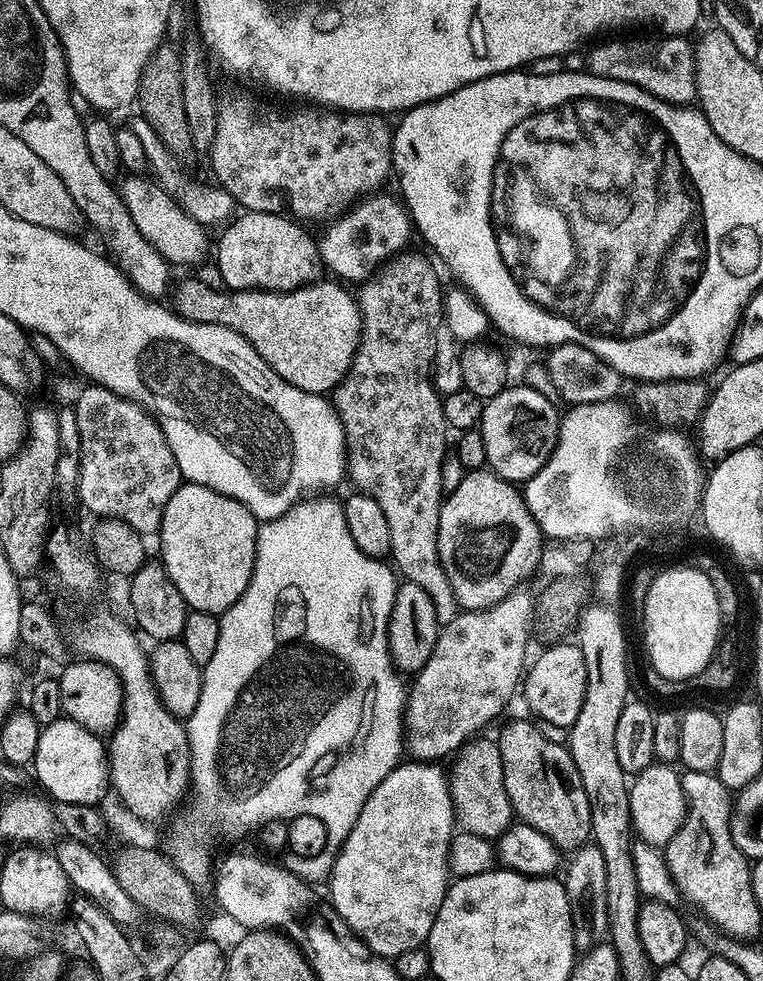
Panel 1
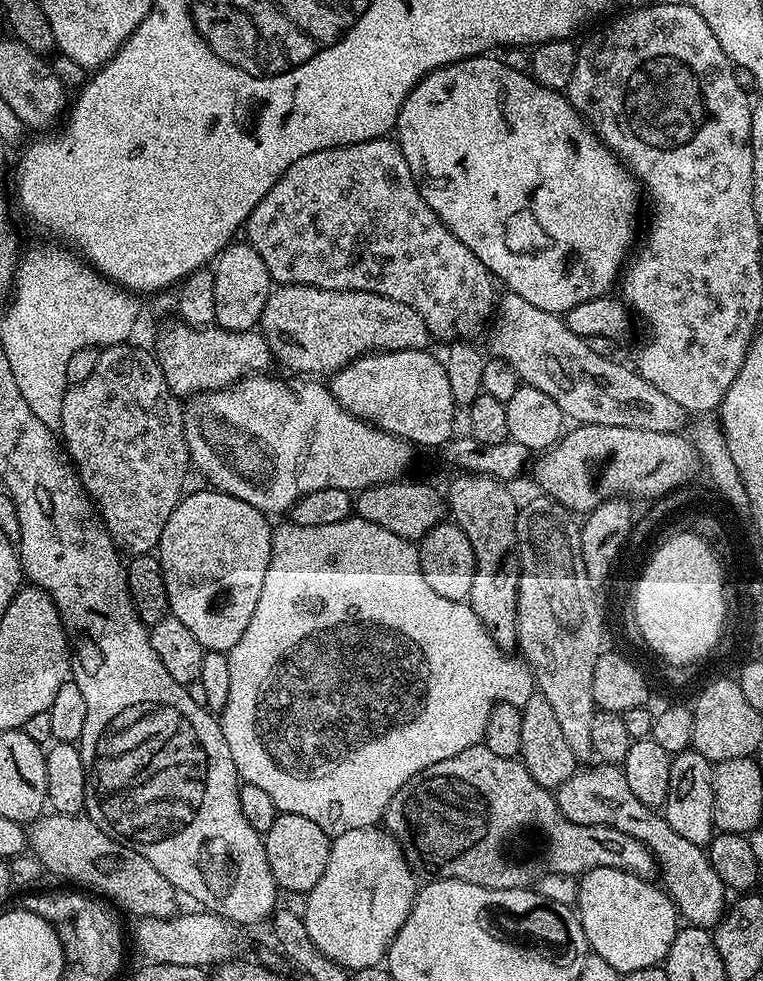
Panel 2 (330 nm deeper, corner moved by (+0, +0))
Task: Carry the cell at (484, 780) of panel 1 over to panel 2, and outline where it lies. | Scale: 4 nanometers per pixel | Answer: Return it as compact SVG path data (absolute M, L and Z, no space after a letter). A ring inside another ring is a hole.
M597 763L597 768L588 768L577 771L576 775L571 776L566 782L562 782L560 788L555 789L556 804L560 808L560 812L570 822L578 822L582 826L607 826L614 830L622 830L622 834L630 834L630 838L638 838L638 842L642 842L652 851L656 858L659 875L664 875L662 879L663 887L669 896L672 897L673 904L676 905L679 915L684 916L689 925L715 929L720 919L724 917L726 911L726 889L722 878L718 878L714 866L708 861L708 853L701 845L690 842L686 838L682 838L682 834L676 833L670 822L666 822L666 818L657 809L646 806L646 802L641 802L637 796L630 791L630 786L626 782L626 774L623 767L618 764Z

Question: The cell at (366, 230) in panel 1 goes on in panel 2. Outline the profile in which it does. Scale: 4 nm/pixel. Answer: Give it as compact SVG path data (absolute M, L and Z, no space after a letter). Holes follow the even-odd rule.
M381 138L378 140L367 140L357 144L345 144L342 148L323 148L314 154L306 154L298 158L284 173L270 186L270 190L254 206L254 210L248 215L246 225L247 243L254 250L258 250L258 258L266 262L266 270L271 274L277 285L281 284L305 284L315 288L345 288L346 290L358 290L359 292L373 292L379 296L390 298L394 302L406 302L428 324L428 331L433 337L436 336L445 342L455 341L457 338L472 338L480 327L489 323L494 312L494 296L492 298L492 284L494 277L486 266L462 241L450 231L434 214L434 210L422 198L418 181L412 177L410 166L402 154L399 143L392 138Z

